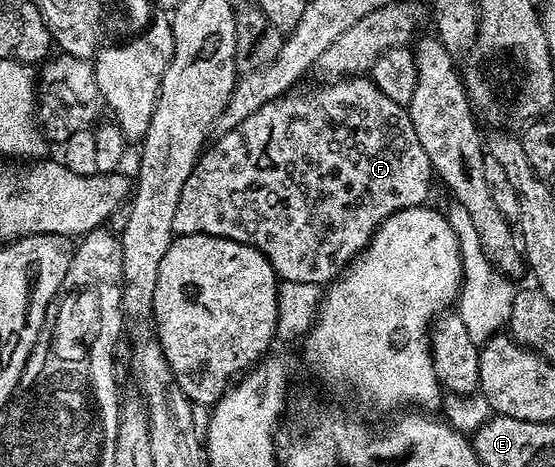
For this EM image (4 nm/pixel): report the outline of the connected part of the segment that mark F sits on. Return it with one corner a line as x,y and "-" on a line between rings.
366,75
335,78
323,83
327,84
321,85
320,88
307,88
304,92
291,90
286,95
279,96
265,106
261,106
261,110
249,114
249,118
245,118
241,126
222,133
218,137
219,141
215,145
212,143
200,155
177,202
174,231
178,235
220,236
226,240
251,244
258,252
267,256
280,281
326,286
331,281
339,279
339,273
366,248
371,236
385,222
385,218
389,218
394,212
400,212
406,208
418,208
428,203
427,195
431,192
433,173
429,154
425,154
425,146
421,146
421,138
417,138
417,130
413,130
410,111
404,105
387,97

